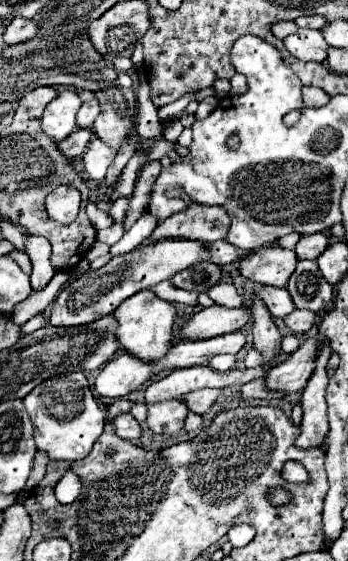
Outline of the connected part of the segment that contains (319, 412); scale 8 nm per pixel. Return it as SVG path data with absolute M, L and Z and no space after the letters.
M324 339L318 357L316 357L316 371L310 377L306 389L302 391L302 425L300 425L300 437L296 439L296 447L300 449L314 449L322 447L326 443L326 433L330 431L328 425L328 415L326 415L326 385L328 385L328 375L326 375L326 363L330 357L332 349L330 343Z

